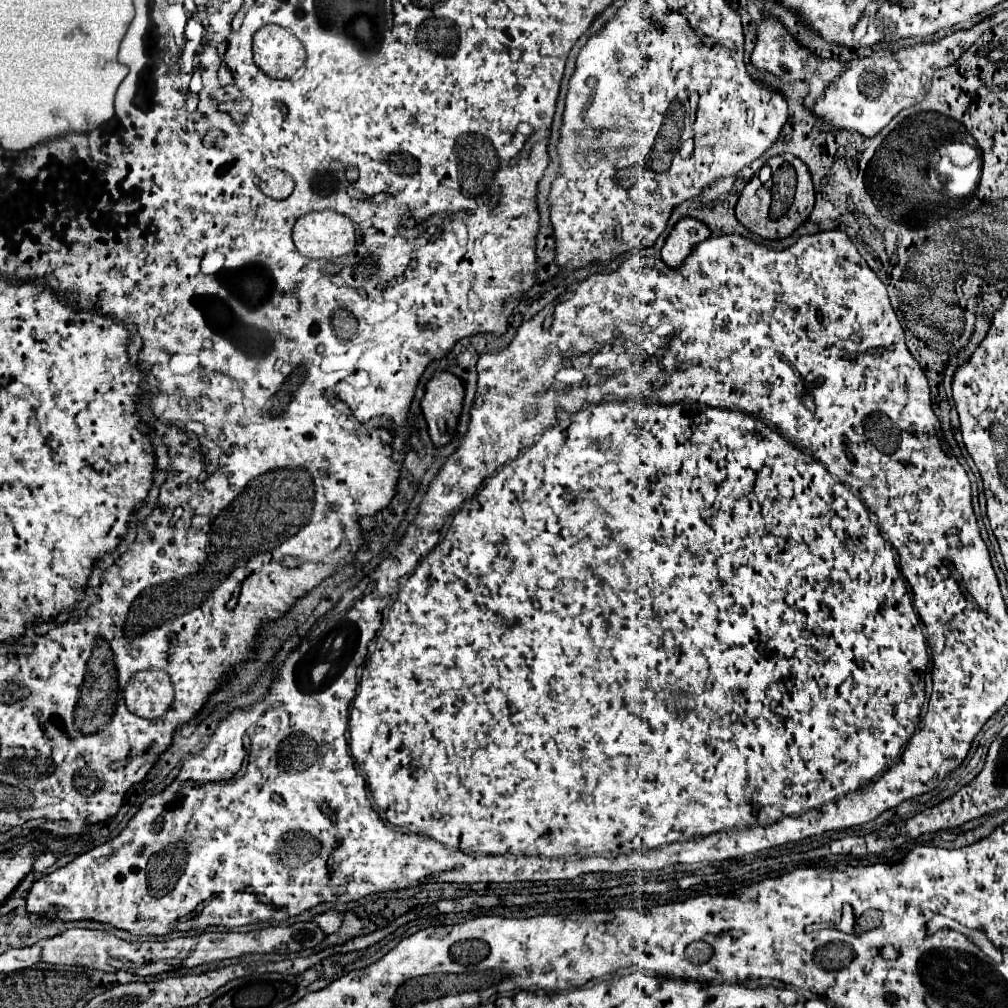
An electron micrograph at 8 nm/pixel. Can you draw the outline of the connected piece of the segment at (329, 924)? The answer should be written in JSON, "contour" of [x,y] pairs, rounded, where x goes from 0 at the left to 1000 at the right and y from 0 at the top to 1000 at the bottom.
{"contour":[[[325,904],[321,908],[313,910],[313,916],[323,924],[323,926],[331,926],[337,920],[337,908],[333,904]]]}

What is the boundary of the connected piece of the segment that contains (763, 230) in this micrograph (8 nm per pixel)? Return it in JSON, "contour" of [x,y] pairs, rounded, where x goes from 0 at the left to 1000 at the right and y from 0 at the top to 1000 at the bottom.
{"contour":[[[774,154],[774,156],[766,156],[766,158],[762,160],[762,164],[764,164],[768,170],[770,170],[772,166],[776,166],[778,162],[782,162],[784,166],[788,166],[790,178],[792,178],[788,201],[786,201],[786,205],[782,207],[782,211],[780,211],[778,215],[774,215],[774,217],[770,217],[770,219],[766,219],[766,217],[762,215],[766,191],[760,189],[760,188],[758,188],[760,184],[756,184],[754,180],[750,180],[750,176],[738,186],[738,189],[736,189],[736,193],[734,193],[732,201],[730,201],[730,217],[732,217],[742,229],[754,233],[756,237],[778,237],[778,235],[784,235],[784,233],[802,217],[802,213],[806,211],[806,205],[808,205],[808,186],[806,186],[806,178],[804,178],[804,172],[802,172],[800,164],[798,164],[792,156],[788,156],[788,154]]]}

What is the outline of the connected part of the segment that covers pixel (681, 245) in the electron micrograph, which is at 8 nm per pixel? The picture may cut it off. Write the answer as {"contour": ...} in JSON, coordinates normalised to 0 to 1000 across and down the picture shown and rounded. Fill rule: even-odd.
{"contour":[[[685,215],[675,217],[671,221],[671,225],[665,229],[665,233],[657,245],[655,257],[663,265],[675,265],[687,253],[690,241],[696,241],[702,235],[704,235],[704,227],[698,221],[685,217]]]}

